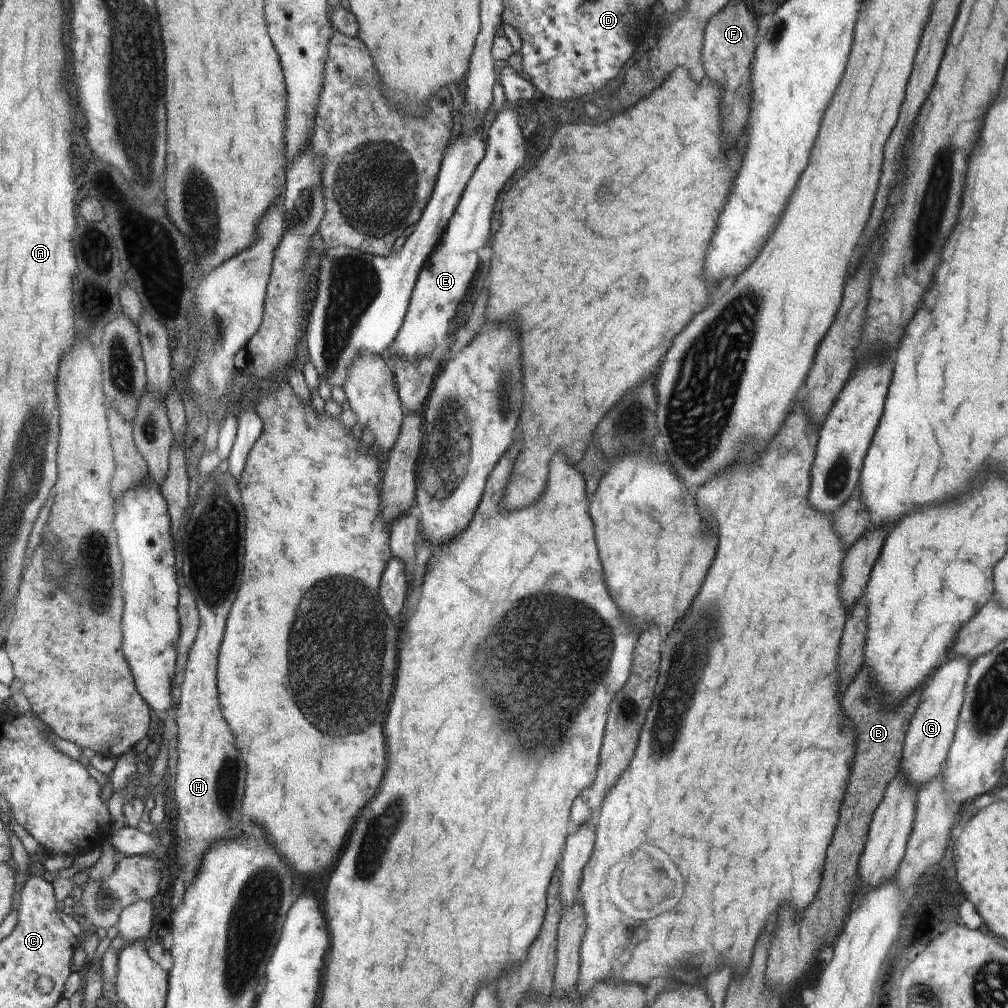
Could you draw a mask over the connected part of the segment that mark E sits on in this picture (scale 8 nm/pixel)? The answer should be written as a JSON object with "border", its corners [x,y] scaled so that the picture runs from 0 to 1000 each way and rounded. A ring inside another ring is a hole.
{"border":[[[501,91],[508,106],[498,109],[492,114],[490,121],[483,131],[483,148],[474,162],[470,173],[461,185],[461,190],[453,201],[452,210],[441,224],[439,232],[431,245],[430,252],[423,258],[423,262],[414,276],[406,300],[398,327],[395,328],[391,341],[387,343],[390,357],[395,354],[402,356],[416,356],[435,347],[440,339],[446,315],[450,315],[456,298],[460,298],[466,278],[474,266],[474,246],[482,244],[486,236],[486,216],[492,202],[492,196],[500,183],[522,165],[522,151],[520,151],[520,137],[514,125],[514,106],[508,97],[512,91]]]}

